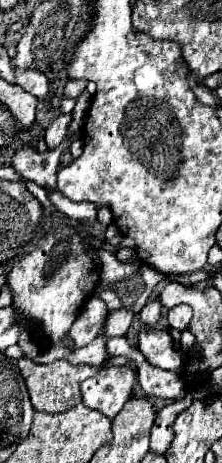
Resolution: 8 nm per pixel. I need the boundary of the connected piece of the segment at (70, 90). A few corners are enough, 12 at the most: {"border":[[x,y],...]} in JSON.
{"border":[[71,79],[65,85],[65,97],[77,99],[87,81]]}

